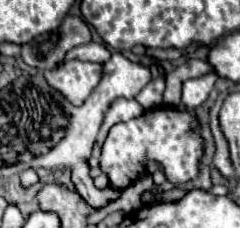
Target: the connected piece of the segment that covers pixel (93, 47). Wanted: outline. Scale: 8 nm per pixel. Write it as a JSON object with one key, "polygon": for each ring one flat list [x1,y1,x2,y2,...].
{"polygon":[[84,43,84,45,78,45,74,49,70,49,66,53,66,59,80,59,80,61,96,61,96,63,106,63,110,59,110,51,100,45,100,43]]}

